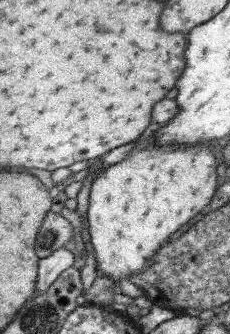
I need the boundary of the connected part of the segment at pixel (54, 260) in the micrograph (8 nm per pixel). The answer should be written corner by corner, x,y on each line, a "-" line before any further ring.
61,247
59,250
53,251
53,254
40,259
38,263
38,275
35,287
35,297
47,291
56,280
57,277
69,267
77,266
75,263
75,255
67,248

